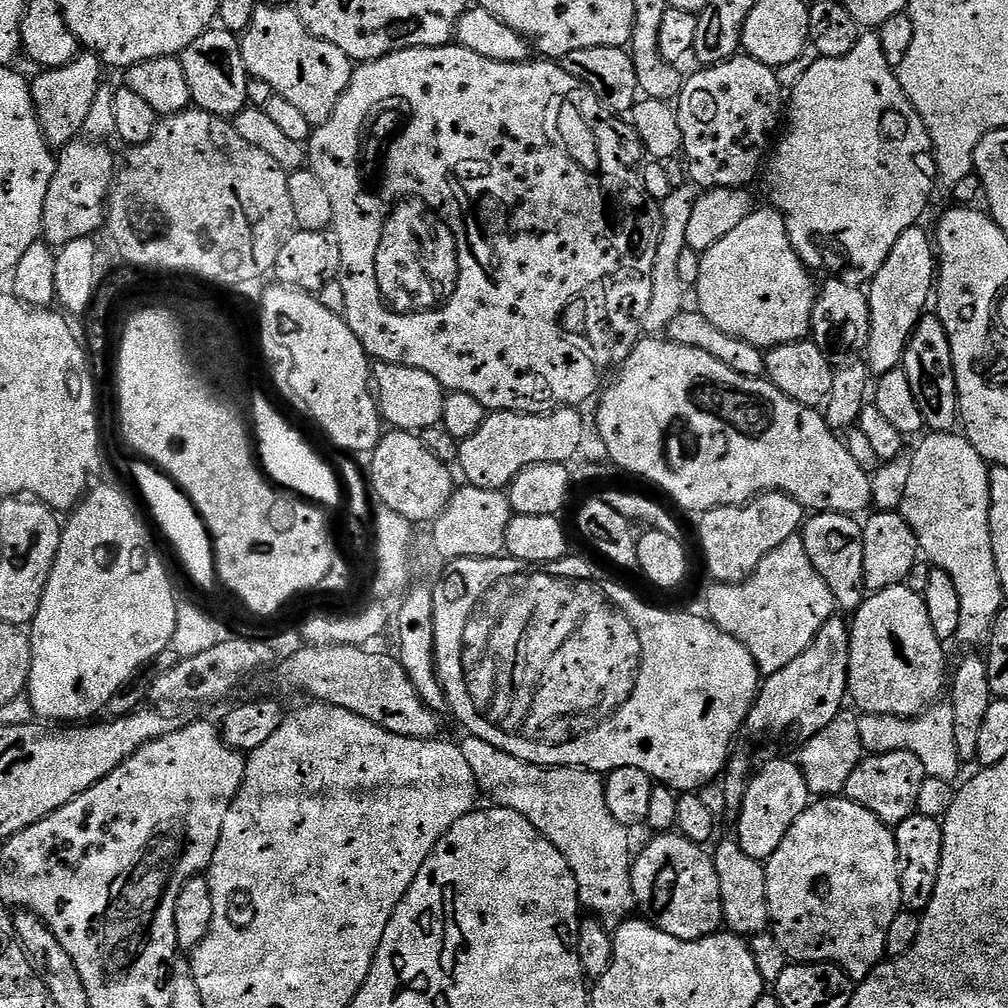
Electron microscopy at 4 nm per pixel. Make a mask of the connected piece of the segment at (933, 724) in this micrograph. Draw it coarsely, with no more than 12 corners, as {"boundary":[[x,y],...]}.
{"boundary":[[954,710],[861,715],[868,754],[909,752],[926,774],[955,781],[962,761]]}

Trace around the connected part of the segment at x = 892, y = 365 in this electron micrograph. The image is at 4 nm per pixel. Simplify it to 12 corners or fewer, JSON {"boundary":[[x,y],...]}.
{"boundary":[[906,230],[871,277],[868,371],[885,376],[926,315],[933,237]]}

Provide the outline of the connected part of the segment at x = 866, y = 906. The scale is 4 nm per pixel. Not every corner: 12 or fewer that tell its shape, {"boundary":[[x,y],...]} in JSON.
{"boundary":[[820,798],[766,862],[789,961],[853,982],[902,910],[896,833]]}

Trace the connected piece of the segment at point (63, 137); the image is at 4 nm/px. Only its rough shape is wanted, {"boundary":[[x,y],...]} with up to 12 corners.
{"boundary":[[81,54],[31,81],[36,117],[59,150],[84,132],[102,61]]}

